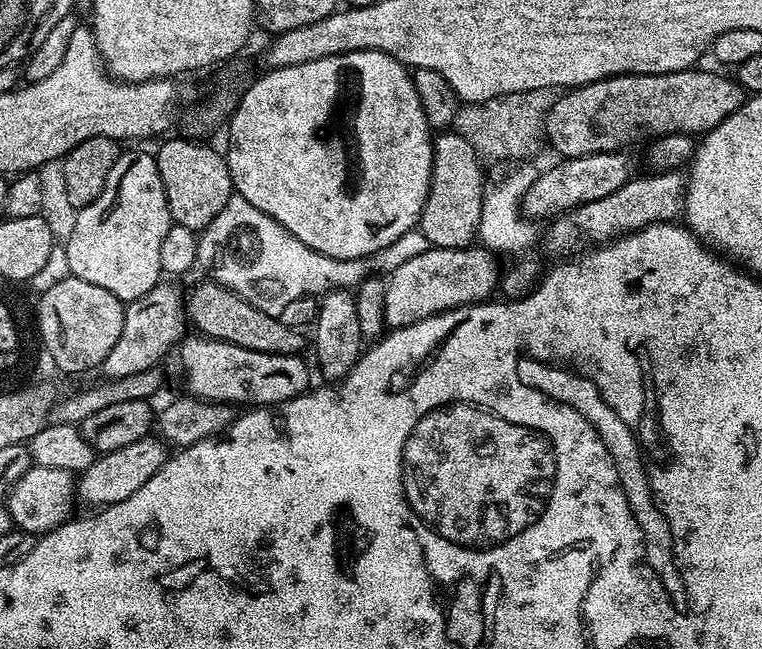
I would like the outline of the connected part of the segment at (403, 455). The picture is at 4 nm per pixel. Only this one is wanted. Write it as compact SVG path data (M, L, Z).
M448 396L448 400L424 408L400 444L400 500L404 500L404 508L416 516L416 524L428 536L444 540L456 552L472 552L472 556L500 552L512 540L520 540L524 532L532 532L552 508L556 480L560 480L560 444L552 440L552 432L536 428L536 424L508 420L504 412L496 412L488 404L488 396Z

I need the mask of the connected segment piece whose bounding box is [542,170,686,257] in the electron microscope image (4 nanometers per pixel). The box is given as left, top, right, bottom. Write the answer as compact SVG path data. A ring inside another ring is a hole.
M653 171L652 176L633 175L614 194L606 194L606 198L598 198L594 202L579 204L571 209L572 220L560 218L553 219L548 228L548 233L543 233L542 244L544 248L554 255L563 257L564 248L585 240L585 245L599 246L607 244L610 240L628 235L637 228L645 228L651 224L667 224L675 221L684 211L684 190L686 176L683 171L670 172ZM564 220L564 221L560 221Z

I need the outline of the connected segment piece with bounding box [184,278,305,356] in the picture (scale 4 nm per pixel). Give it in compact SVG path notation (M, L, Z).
M204 278L201 284L187 289L184 311L189 325L192 324L199 335L209 340L225 340L228 344L237 344L246 350L258 350L266 354L299 356L305 350L305 333L298 328L291 328L280 321L279 316L266 314L249 300L244 300L229 288L223 288L211 278Z

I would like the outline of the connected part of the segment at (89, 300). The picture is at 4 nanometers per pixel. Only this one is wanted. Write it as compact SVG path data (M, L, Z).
M70 275L58 286L50 286L50 290L39 293L40 309L36 316L40 328L42 348L52 355L52 360L64 372L88 372L91 368L99 369L103 365L106 354L114 350L114 342L118 342L118 334L122 334L125 301L119 300L110 290L102 290L102 286L94 286L91 282L82 282L82 278Z

